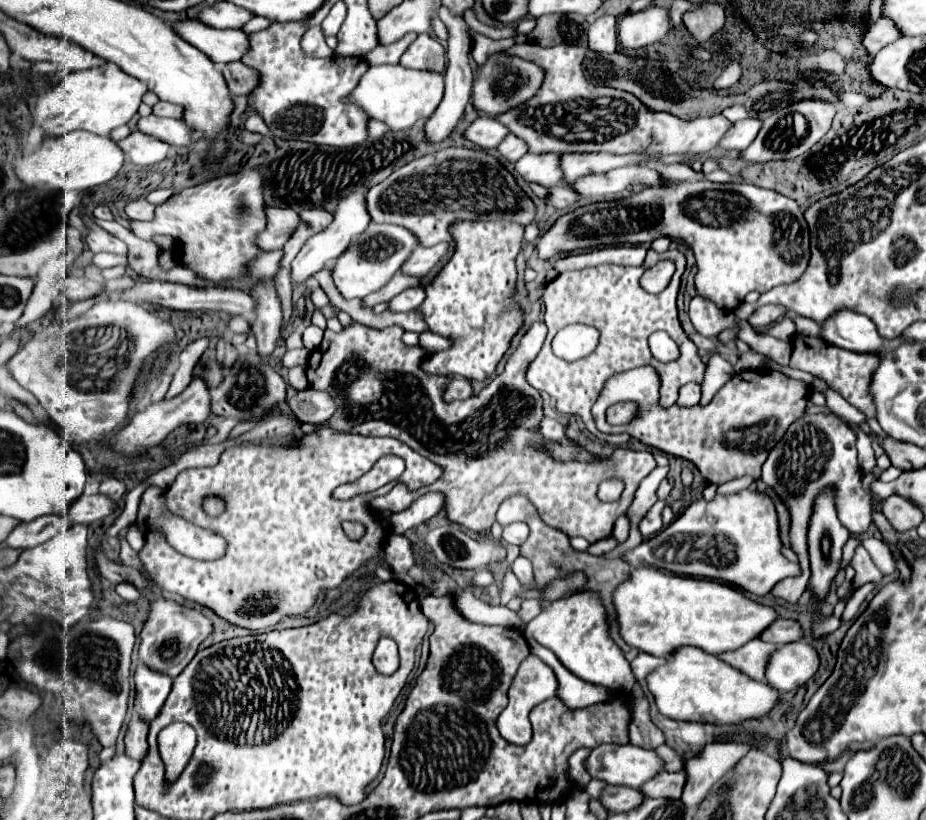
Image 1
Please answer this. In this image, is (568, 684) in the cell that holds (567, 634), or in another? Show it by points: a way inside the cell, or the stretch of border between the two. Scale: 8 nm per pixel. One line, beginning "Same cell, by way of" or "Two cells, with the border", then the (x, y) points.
Two cells, with the border (528, 639), (535, 639), (541, 646), (548, 648), (557, 656), (561, 664), (576, 677), (585, 680), (585, 682), (605, 687), (612, 695)

